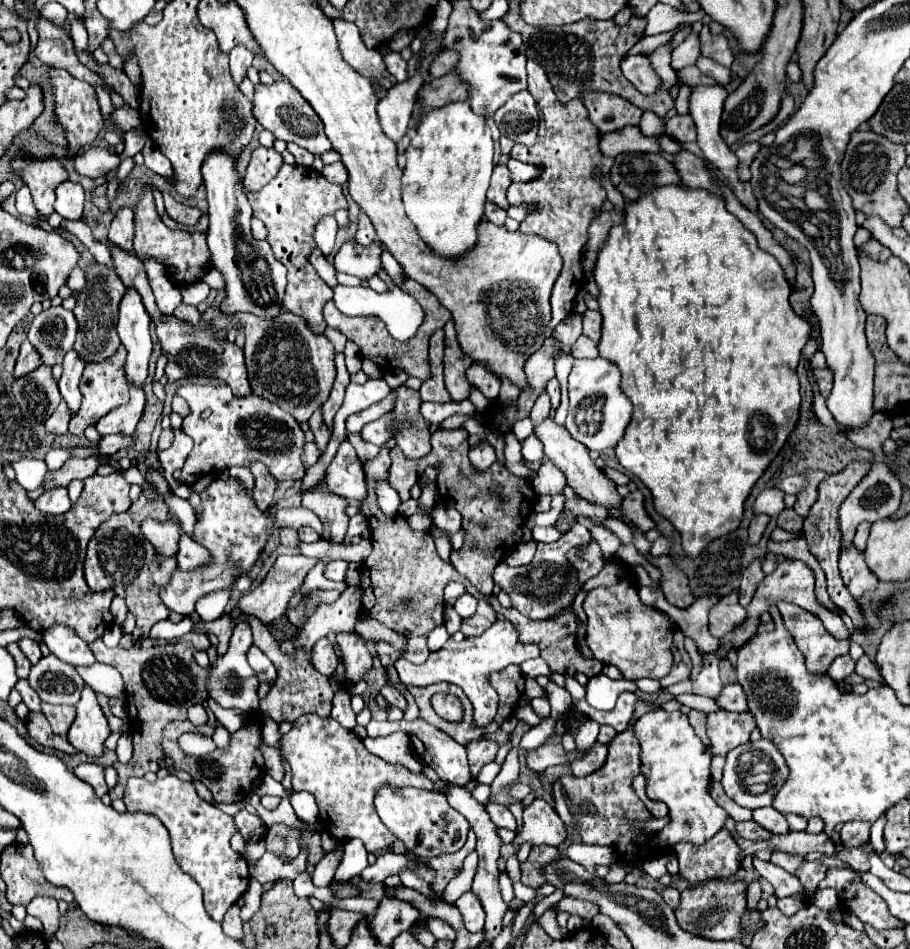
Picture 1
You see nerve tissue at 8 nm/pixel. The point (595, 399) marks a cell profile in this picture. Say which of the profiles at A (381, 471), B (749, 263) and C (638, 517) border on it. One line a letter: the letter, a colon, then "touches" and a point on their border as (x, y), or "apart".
A: apart
B: touches (623, 393)
C: apart

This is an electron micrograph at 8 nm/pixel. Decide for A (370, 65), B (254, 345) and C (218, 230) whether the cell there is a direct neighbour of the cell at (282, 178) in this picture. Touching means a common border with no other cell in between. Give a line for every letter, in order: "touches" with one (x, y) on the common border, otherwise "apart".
A: apart
B: touches (303, 319)
C: touches (283, 265)

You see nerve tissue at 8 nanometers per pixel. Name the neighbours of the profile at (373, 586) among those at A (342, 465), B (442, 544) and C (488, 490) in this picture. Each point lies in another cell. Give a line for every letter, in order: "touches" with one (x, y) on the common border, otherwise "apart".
A: touches (366, 495)
B: touches (439, 554)
C: touches (468, 580)

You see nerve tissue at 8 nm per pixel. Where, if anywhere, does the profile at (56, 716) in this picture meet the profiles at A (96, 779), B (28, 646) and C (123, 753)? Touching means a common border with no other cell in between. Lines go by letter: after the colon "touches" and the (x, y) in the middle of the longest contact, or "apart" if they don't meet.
A: apart
B: apart
C: apart

